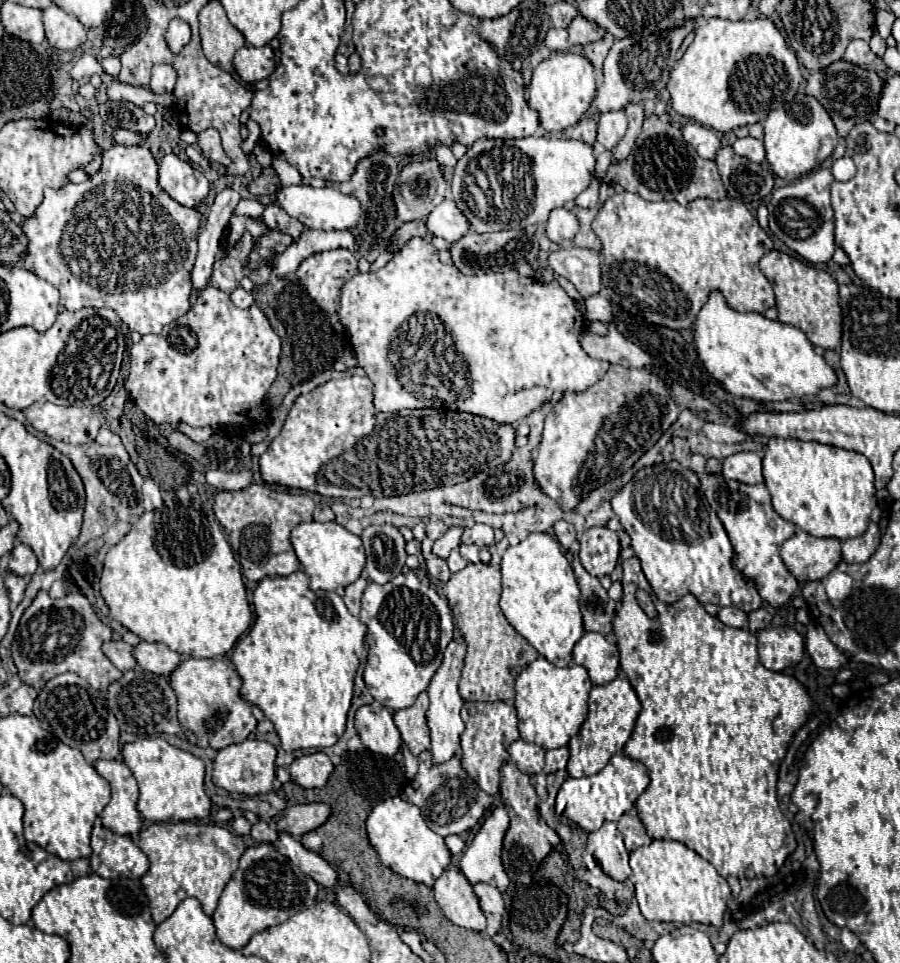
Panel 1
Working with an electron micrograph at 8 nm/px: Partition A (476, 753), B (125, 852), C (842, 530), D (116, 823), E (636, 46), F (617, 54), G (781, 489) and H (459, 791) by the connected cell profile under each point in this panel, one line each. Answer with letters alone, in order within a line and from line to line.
A
B
C G
D
E F
H

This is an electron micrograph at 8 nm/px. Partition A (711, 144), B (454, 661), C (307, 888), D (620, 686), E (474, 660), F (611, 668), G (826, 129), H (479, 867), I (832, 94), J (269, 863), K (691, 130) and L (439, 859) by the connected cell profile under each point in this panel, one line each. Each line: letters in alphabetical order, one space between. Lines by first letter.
A K
B
C J
D
E
F
G
H
I
L

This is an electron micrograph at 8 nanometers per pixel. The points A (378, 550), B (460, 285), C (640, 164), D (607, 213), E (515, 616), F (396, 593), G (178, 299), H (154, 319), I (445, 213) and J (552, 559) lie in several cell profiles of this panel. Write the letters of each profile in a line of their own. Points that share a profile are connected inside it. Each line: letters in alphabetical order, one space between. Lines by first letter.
A
B
C
D
E J
F
G H
I

